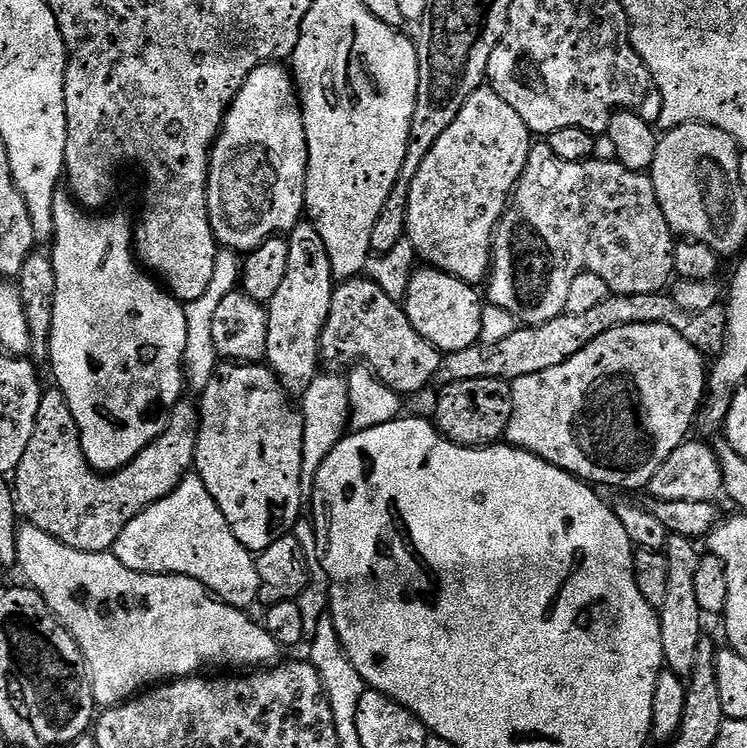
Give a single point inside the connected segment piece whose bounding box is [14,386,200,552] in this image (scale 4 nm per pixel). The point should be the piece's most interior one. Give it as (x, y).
(55, 489)

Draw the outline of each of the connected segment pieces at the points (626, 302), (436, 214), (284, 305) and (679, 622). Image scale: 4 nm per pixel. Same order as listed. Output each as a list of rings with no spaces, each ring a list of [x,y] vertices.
[[[664,292],[610,294],[605,300],[598,302],[598,306],[593,306],[583,314],[565,312],[563,316],[550,322],[518,326],[514,334],[502,338],[502,342],[477,342],[466,346],[466,350],[447,353],[440,361],[438,380],[441,385],[470,382],[470,378],[498,378],[511,382],[526,378],[526,374],[542,374],[542,370],[550,370],[550,366],[562,366],[566,358],[574,358],[578,350],[582,350],[590,342],[594,342],[594,338],[606,334],[610,329],[635,324],[668,324],[678,330],[678,334],[682,334],[682,338],[686,338],[690,346],[705,354],[716,354],[724,346],[728,313],[723,307],[717,306],[702,310],[702,314],[689,316],[676,307],[671,295]]]
[[[482,86],[477,92],[470,94],[470,98],[466,98],[466,106],[462,106],[462,110],[458,110],[458,118],[454,118],[454,122],[450,122],[446,134],[442,134],[442,138],[438,138],[438,142],[434,142],[430,154],[426,154],[426,162],[422,162],[422,166],[418,166],[418,174],[414,174],[414,182],[410,186],[406,238],[414,246],[417,257],[427,267],[449,272],[454,278],[473,286],[483,285],[487,281],[490,271],[492,234],[496,230],[496,223],[502,218],[504,211],[508,209],[508,201],[512,199],[516,191],[516,185],[519,184],[522,178],[522,170],[526,170],[526,162],[533,143],[534,133],[526,126],[526,122],[522,122],[522,118],[518,118],[516,111],[507,102],[502,102],[502,98],[492,87]]]
[[[301,219],[286,236],[290,258],[286,261],[286,279],[278,294],[268,301],[268,329],[266,330],[266,364],[289,394],[302,394],[317,376],[316,363],[321,363],[320,335],[333,315],[332,284],[334,277],[330,254],[322,242],[322,234],[311,220]]]
[[[669,535],[665,556],[667,558],[666,602],[658,610],[662,630],[662,654],[667,671],[689,677],[694,670],[694,658],[698,658],[700,632],[704,628],[698,598],[694,594],[694,570],[698,570],[700,556],[689,537]]]

